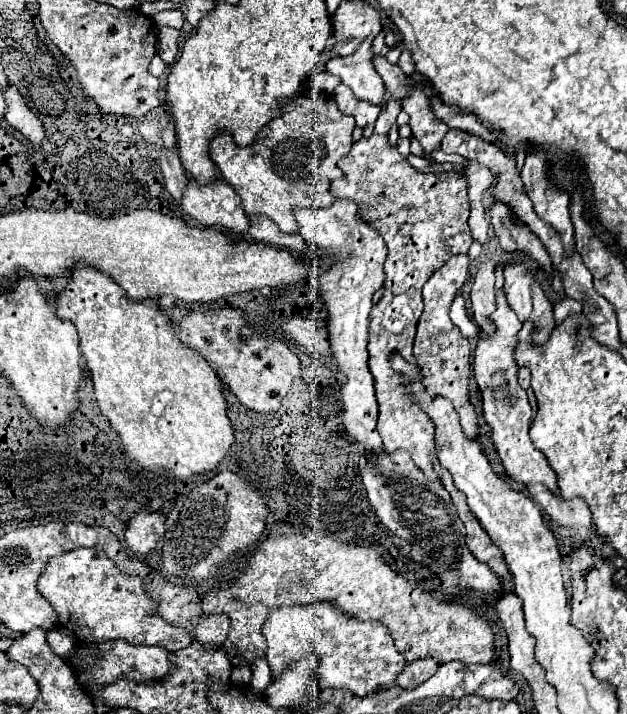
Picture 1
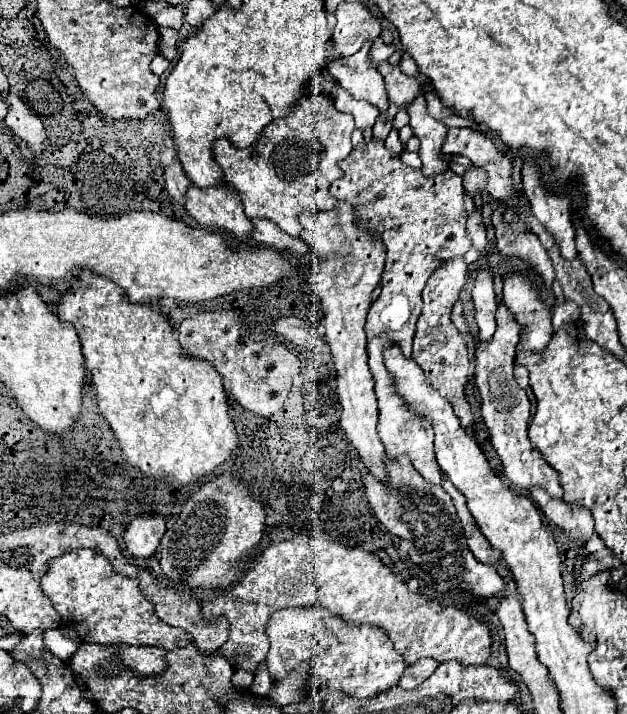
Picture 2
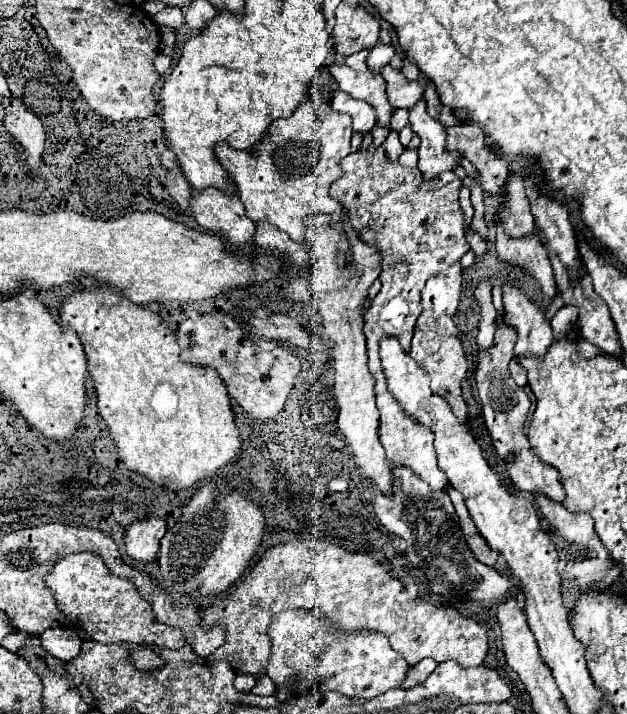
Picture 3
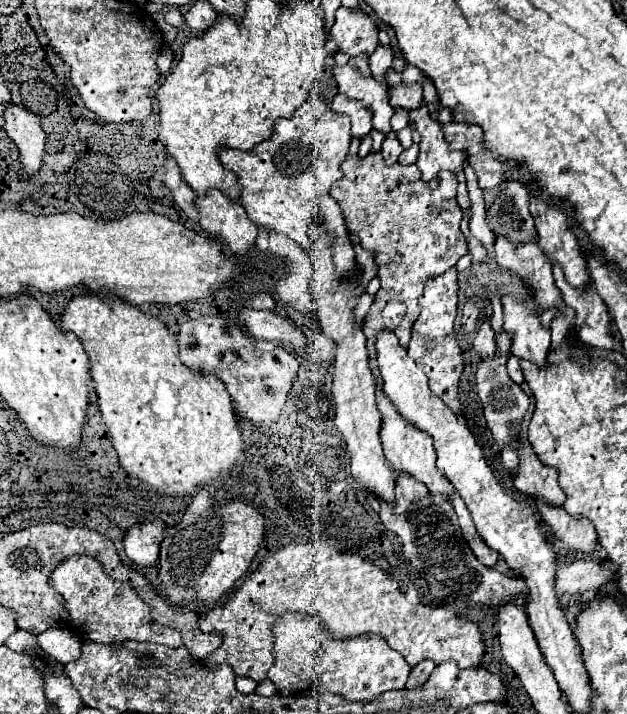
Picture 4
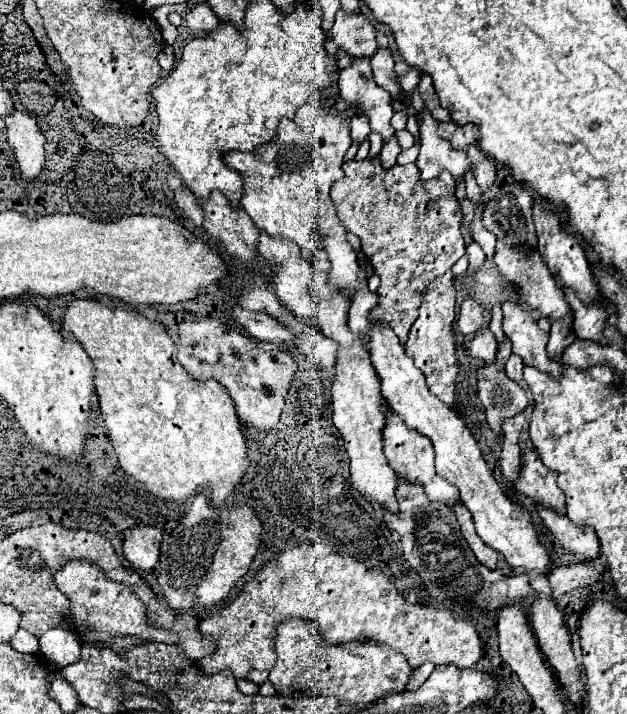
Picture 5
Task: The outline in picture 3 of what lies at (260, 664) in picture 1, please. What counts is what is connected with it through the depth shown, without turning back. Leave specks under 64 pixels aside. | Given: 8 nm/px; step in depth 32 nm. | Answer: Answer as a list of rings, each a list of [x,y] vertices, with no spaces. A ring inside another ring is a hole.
[[[262,676],[262,678],[256,682],[256,686],[254,686],[252,692],[254,692],[254,694],[274,694],[274,692],[276,692],[276,686],[274,686],[274,682],[272,682],[268,676]]]

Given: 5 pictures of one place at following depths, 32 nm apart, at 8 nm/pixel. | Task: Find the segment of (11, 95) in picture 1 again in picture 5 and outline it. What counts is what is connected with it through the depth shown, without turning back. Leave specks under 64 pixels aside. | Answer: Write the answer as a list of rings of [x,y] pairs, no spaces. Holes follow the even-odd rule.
[[[16,110],[12,116],[6,118],[6,128],[8,144],[14,148],[16,154],[18,172],[26,182],[34,182],[44,170],[44,142],[46,142],[46,138],[38,130],[36,118]]]

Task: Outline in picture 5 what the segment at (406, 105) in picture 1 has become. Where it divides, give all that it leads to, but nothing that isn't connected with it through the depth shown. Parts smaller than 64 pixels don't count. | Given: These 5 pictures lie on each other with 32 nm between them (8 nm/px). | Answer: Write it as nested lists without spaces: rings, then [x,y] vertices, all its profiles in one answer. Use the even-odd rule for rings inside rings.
[[[424,108],[422,120],[420,120],[420,154],[416,160],[416,166],[420,168],[420,180],[440,176],[440,172],[450,172],[454,178],[466,176],[470,170],[470,160],[466,152],[458,152],[448,144],[446,138],[442,138],[436,130],[438,120],[428,114]]]

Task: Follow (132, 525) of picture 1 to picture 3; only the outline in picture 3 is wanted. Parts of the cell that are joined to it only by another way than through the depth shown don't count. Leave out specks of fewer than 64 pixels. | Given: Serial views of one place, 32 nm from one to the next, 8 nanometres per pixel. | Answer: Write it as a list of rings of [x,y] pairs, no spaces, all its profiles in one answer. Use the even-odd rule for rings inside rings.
[[[162,518],[138,520],[130,524],[124,536],[128,556],[144,564],[154,562],[160,548],[160,540],[164,538],[164,532],[166,532],[166,522]]]

